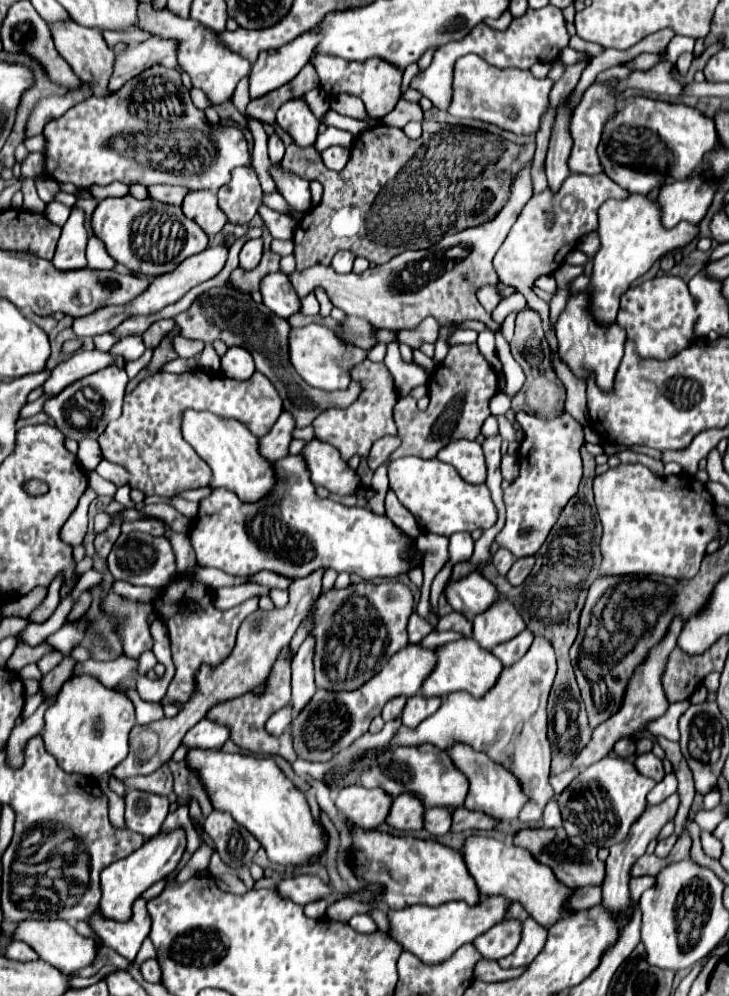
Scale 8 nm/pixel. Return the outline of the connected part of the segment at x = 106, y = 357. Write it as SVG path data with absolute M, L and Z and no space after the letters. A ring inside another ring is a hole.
M78 351L70 359L62 361L56 369L52 369L50 379L44 383L44 393L56 395L64 387L72 385L74 381L86 375L92 375L96 371L102 371L110 365L116 365L118 369L122 369L124 359L112 353L104 353L104 351Z

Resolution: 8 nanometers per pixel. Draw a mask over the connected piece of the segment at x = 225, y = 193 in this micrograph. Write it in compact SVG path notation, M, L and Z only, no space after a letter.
M236 167L226 185L218 189L218 205L234 225L248 223L262 205L262 187L254 167Z

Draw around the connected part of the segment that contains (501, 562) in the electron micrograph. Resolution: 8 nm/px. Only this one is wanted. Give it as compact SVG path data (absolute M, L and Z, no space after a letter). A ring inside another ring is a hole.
M498 549L496 555L492 557L492 563L494 563L494 567L498 569L500 575L506 575L508 569L512 567L512 563L514 563L514 557L512 557L512 553L508 553L504 549Z

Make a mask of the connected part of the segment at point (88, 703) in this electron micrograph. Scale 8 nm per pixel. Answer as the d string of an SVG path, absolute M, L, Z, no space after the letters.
M76 675L62 685L56 705L44 715L42 741L66 773L98 779L128 755L128 733L134 723L134 705L124 693L104 687L92 675Z

